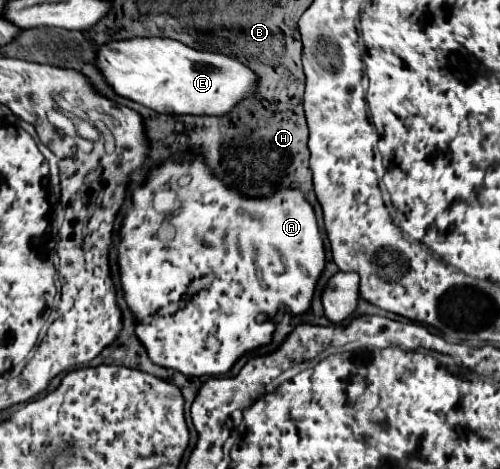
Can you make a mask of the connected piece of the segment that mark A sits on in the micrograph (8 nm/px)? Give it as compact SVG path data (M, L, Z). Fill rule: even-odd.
M195 158L188 166L172 164L170 160L160 168L152 170L146 184L132 194L132 208L124 218L122 238L118 244L118 262L122 274L124 296L140 320L136 326L136 336L146 346L148 356L154 364L178 370L186 376L220 376L226 374L232 364L248 350L264 346L272 340L274 324L272 316L280 306L288 306L292 314L302 314L310 308L312 292L316 280L324 270L324 246L318 230L314 208L306 202L300 190L282 190L266 200L248 200L228 190L206 164L204 158ZM180 168L190 168L190 184L180 190L182 208L176 216L176 234L170 242L158 238L158 212L154 210L154 192L158 192L158 182L166 184L170 180L180 180ZM214 272L214 282L194 294L188 306L176 310L174 314L160 314L172 302L178 302L188 284L194 278Z

